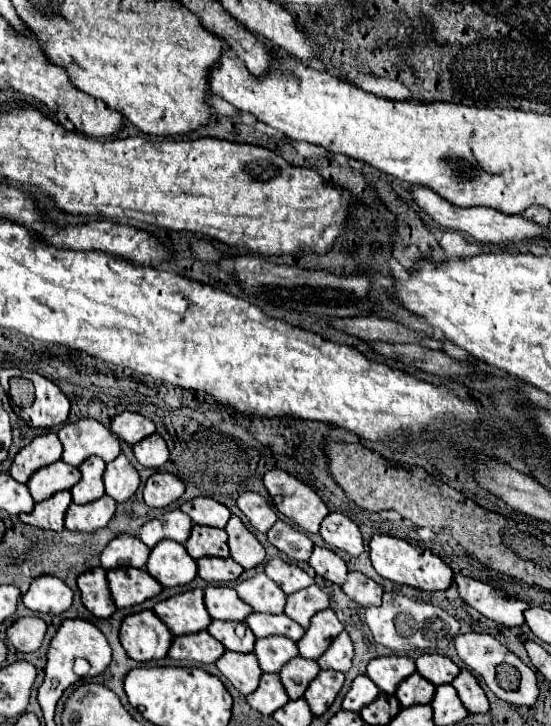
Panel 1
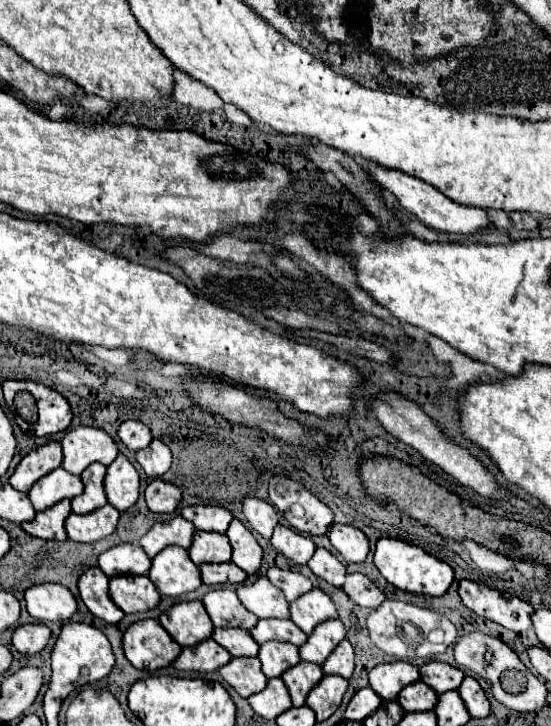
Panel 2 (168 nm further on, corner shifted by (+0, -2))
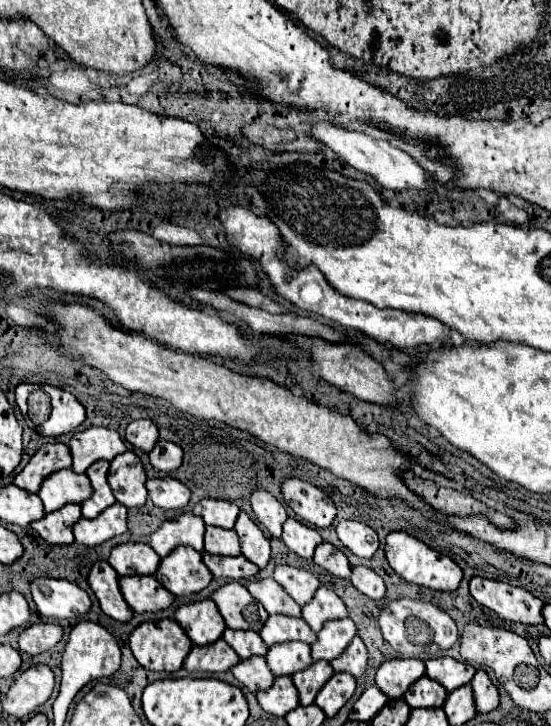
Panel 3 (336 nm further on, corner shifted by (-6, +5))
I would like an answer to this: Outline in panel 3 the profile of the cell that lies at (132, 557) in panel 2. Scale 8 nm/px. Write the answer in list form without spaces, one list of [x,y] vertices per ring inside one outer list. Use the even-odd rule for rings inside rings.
[[[119,544],[111,550],[109,564],[117,570],[119,576],[153,576],[159,568],[161,556],[149,544]]]

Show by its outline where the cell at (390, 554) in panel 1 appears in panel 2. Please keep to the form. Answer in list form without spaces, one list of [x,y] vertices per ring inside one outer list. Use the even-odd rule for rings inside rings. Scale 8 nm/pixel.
[[[383,537],[377,541],[375,547],[375,567],[379,569],[379,573],[397,589],[403,591],[411,591],[411,593],[423,593],[423,595],[445,595],[447,589],[453,583],[453,569],[439,561],[437,557],[425,553],[423,549],[401,541],[401,539],[389,539]]]

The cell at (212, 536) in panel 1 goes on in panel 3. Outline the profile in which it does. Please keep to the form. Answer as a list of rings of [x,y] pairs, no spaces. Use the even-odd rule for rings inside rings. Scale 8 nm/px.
[[[207,526],[205,532],[205,552],[219,556],[239,556],[239,536],[235,530],[225,530],[217,526]]]

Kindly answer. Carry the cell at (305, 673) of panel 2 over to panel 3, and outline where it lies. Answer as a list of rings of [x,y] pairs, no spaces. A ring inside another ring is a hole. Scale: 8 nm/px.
[[[319,660],[313,662],[307,670],[301,670],[297,674],[293,674],[293,684],[299,690],[299,698],[301,698],[301,706],[309,706],[315,702],[317,692],[323,688],[323,684],[333,676],[333,668],[329,662]]]

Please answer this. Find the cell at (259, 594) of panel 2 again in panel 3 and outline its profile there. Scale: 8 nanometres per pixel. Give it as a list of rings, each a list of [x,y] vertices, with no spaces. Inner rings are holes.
[[[251,580],[247,582],[247,590],[255,600],[259,600],[269,614],[285,614],[285,616],[301,616],[301,606],[273,580]]]

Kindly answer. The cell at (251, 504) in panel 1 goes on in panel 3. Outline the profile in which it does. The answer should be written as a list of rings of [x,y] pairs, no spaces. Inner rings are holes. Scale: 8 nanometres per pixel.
[[[257,490],[251,494],[251,508],[255,512],[255,518],[271,532],[271,536],[281,536],[281,526],[287,520],[285,506],[271,496],[267,490]]]

